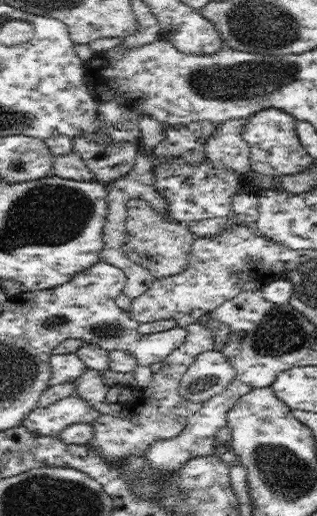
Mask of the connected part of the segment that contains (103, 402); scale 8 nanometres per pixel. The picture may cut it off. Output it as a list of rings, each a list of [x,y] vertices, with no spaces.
[[[96,369],[86,370],[74,381],[75,392],[84,400],[87,400],[98,412],[106,414],[113,410],[120,410],[122,404],[108,403],[107,392],[109,386],[102,380],[103,371]]]

